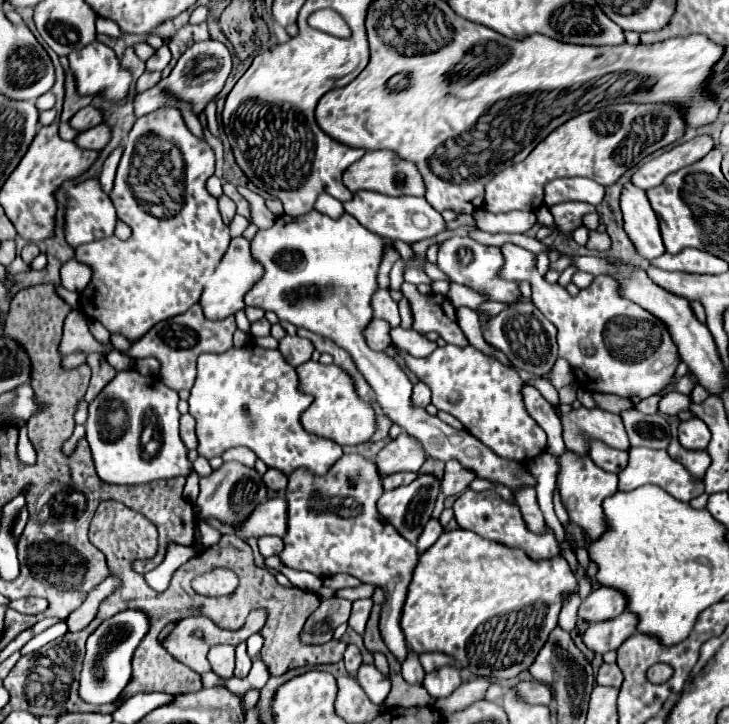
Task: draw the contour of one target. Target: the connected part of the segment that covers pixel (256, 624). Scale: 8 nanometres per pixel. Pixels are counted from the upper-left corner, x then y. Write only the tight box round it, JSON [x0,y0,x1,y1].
[160,609,266,673]

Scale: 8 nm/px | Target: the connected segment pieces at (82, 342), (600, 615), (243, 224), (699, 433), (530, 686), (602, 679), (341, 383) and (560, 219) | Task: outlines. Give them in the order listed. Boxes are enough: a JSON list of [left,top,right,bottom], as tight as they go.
[[59,309,116,357],[580,587,628,621],[229,214,250,238],[678,417,710,449],[514,681,554,705],[598,663,624,687],[296,359,376,445],[550,201,596,235]]

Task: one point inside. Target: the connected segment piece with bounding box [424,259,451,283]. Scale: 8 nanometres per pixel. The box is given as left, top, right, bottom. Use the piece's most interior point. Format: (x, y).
(430, 269)

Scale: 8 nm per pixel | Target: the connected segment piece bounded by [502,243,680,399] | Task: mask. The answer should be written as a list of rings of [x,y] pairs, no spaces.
[[[514,243],[502,245],[504,255],[504,279],[530,281],[532,303],[540,313],[558,329],[560,357],[566,359],[580,381],[580,387],[588,391],[614,393],[620,397],[640,395],[650,397],[668,387],[680,357],[672,343],[664,323],[658,323],[654,315],[648,315],[636,303],[620,299],[618,285],[608,275],[598,275],[594,283],[582,289],[576,297],[570,297],[564,287],[546,283],[534,267],[534,255]]]

